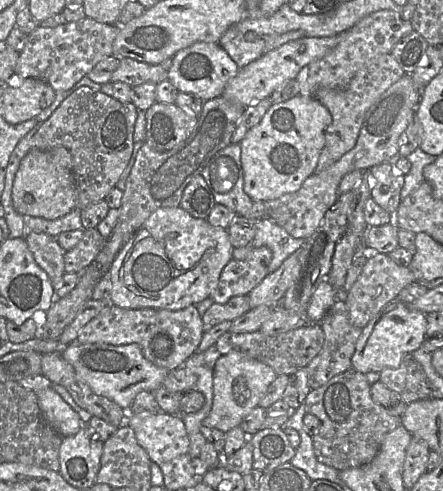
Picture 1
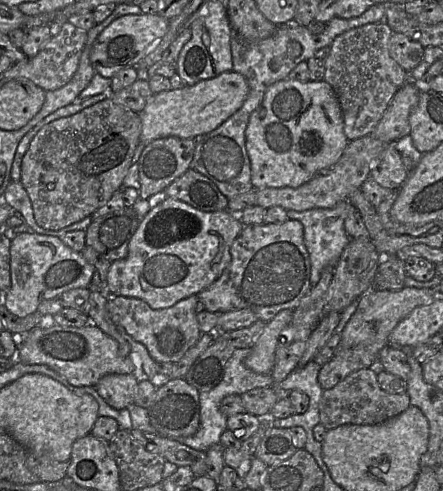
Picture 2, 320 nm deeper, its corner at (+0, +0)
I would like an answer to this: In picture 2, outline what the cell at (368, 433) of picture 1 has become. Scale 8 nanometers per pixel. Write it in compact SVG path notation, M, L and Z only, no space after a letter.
M370 368L357 370L331 389L323 391L319 403L320 423L327 431L345 424L378 424L401 414L410 406L407 393L390 394L381 389Z

